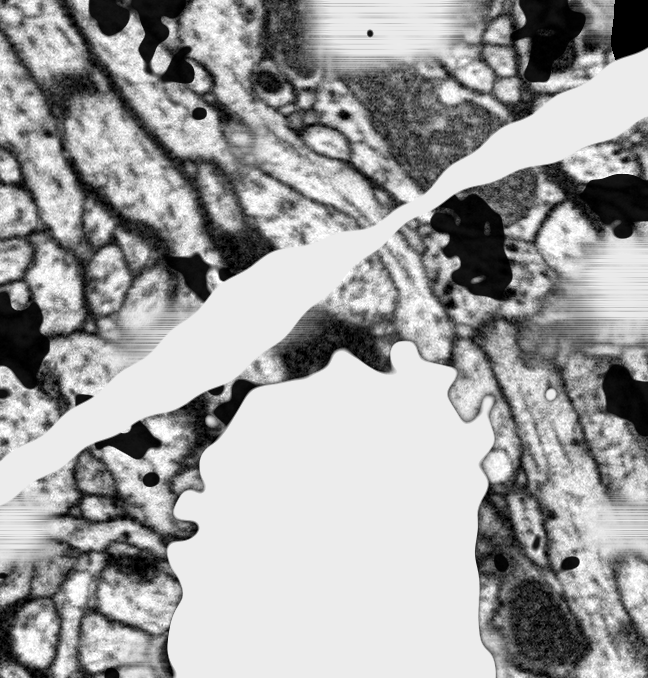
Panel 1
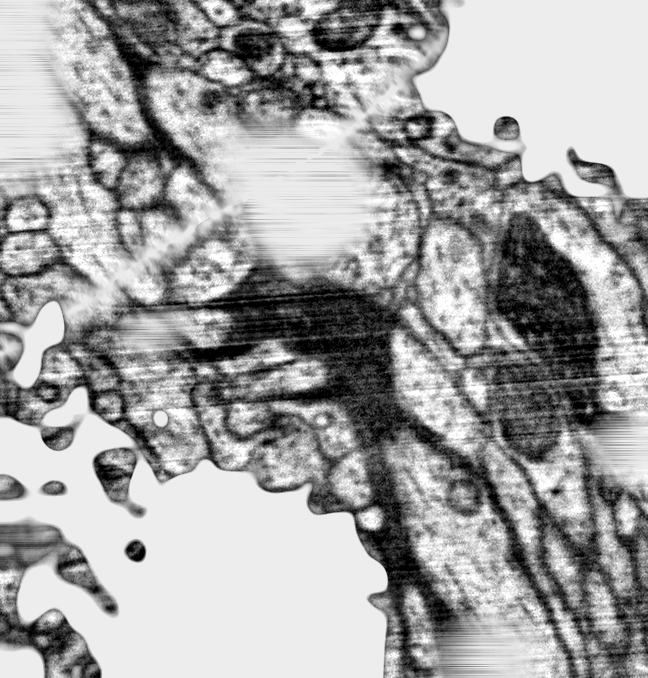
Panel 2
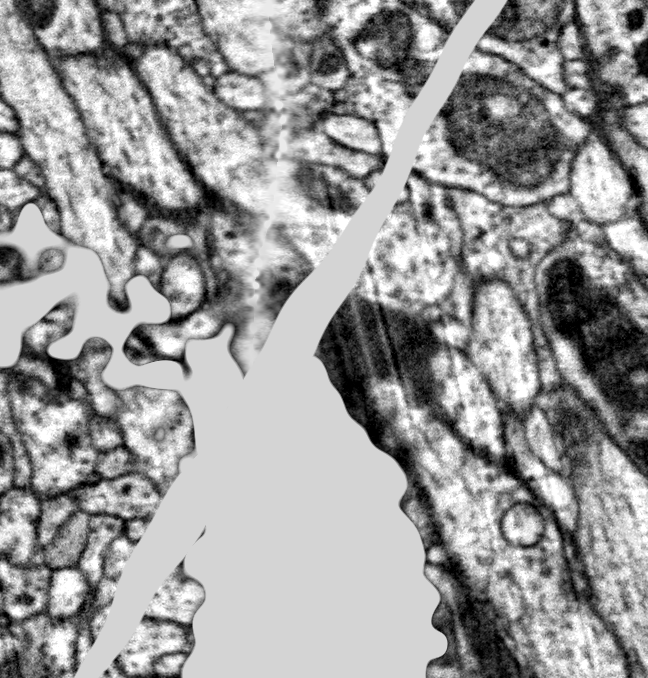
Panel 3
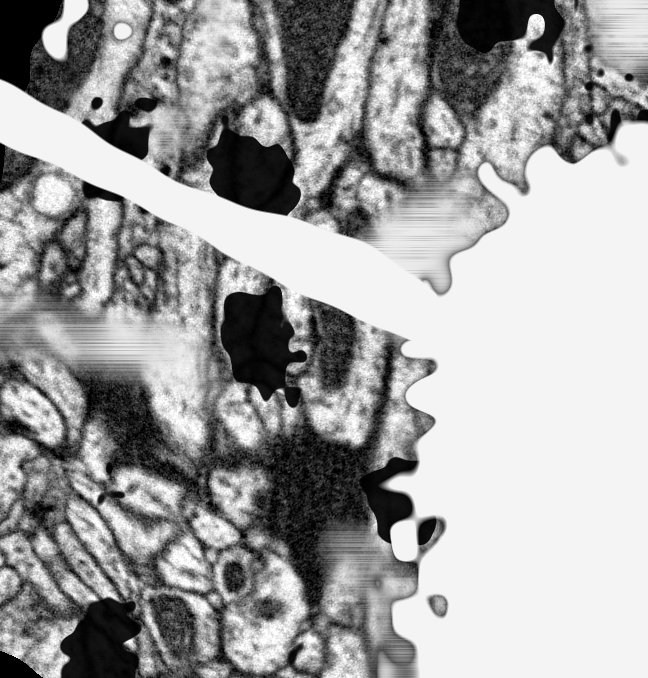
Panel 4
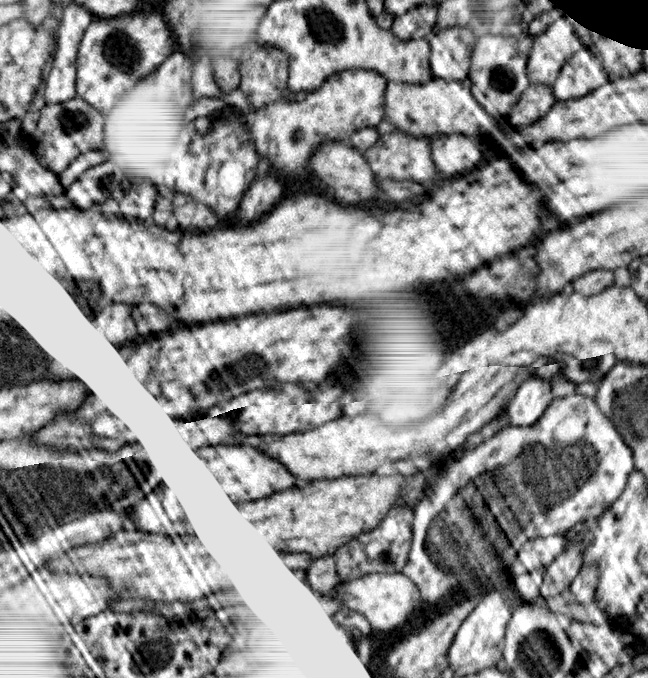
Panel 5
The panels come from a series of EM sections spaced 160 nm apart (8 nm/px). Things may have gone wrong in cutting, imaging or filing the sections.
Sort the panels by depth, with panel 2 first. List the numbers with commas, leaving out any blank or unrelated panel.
2, 3, 1, 5, 4

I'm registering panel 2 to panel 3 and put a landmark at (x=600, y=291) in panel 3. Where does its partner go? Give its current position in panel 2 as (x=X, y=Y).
(x=558, y=271)

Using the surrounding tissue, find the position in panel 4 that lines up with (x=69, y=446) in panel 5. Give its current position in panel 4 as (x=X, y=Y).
(x=348, y=100)

